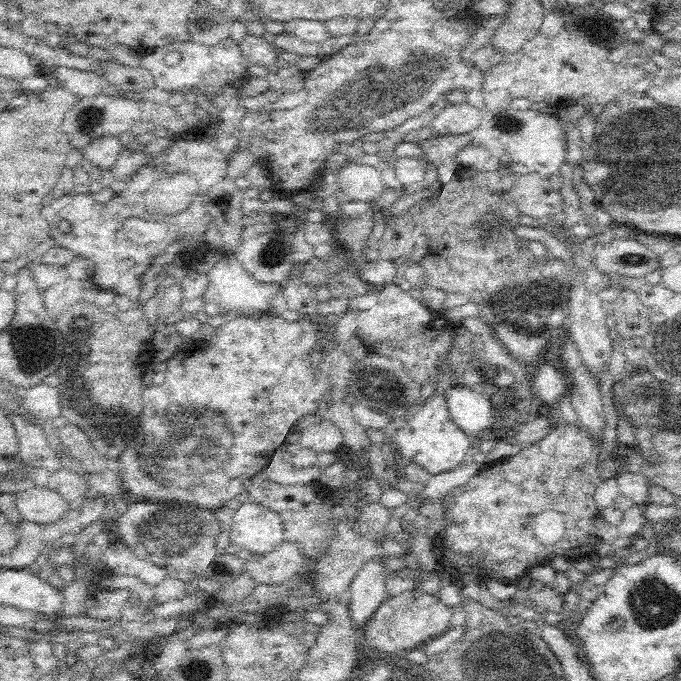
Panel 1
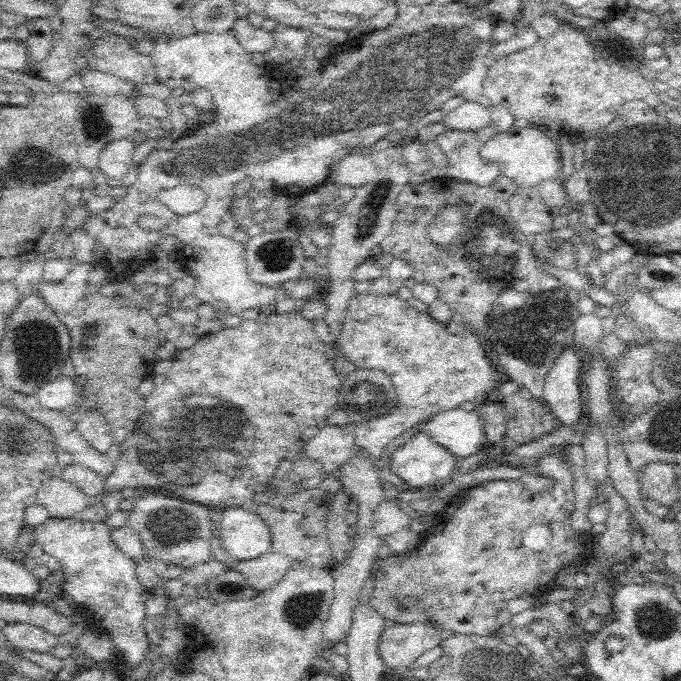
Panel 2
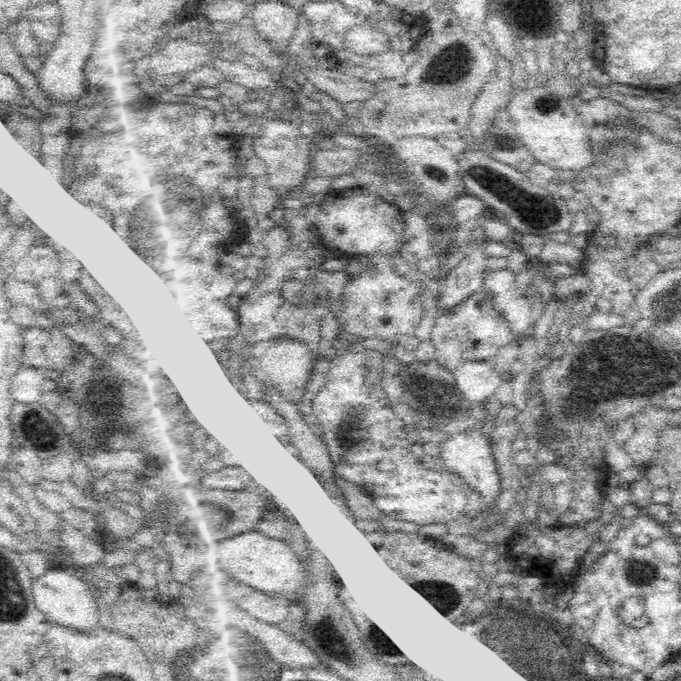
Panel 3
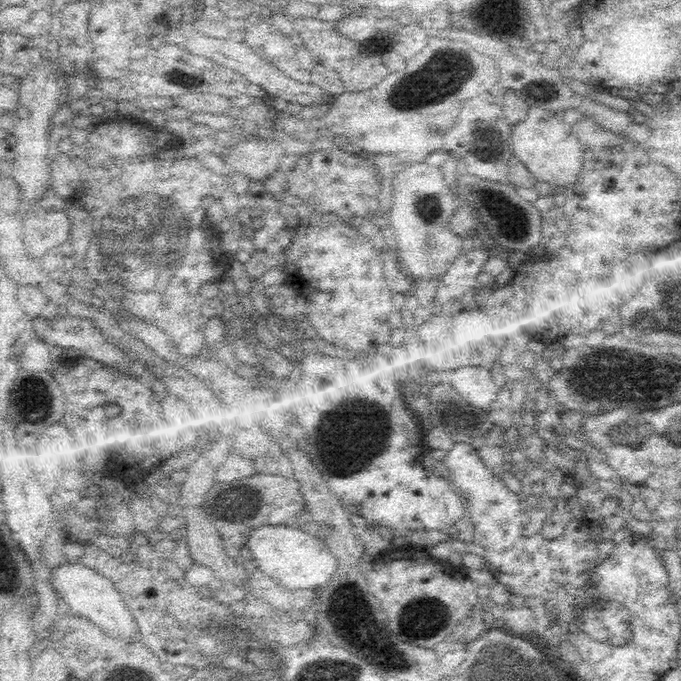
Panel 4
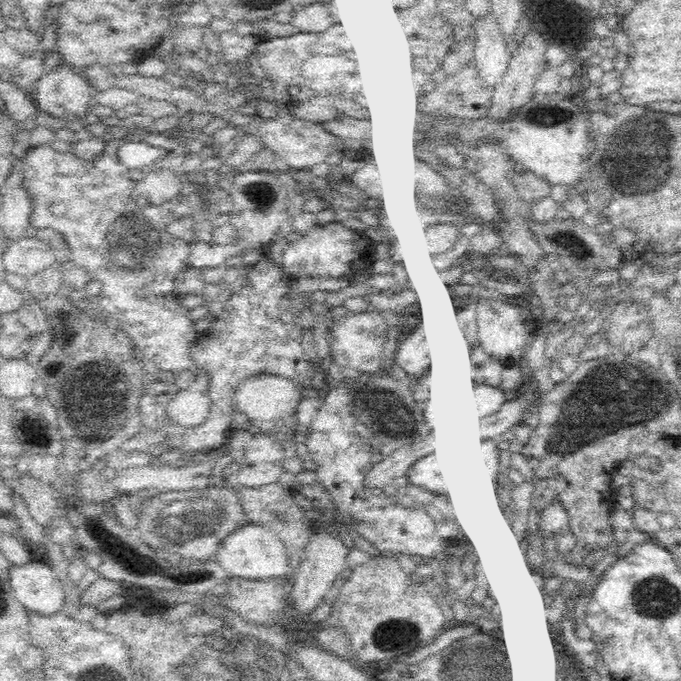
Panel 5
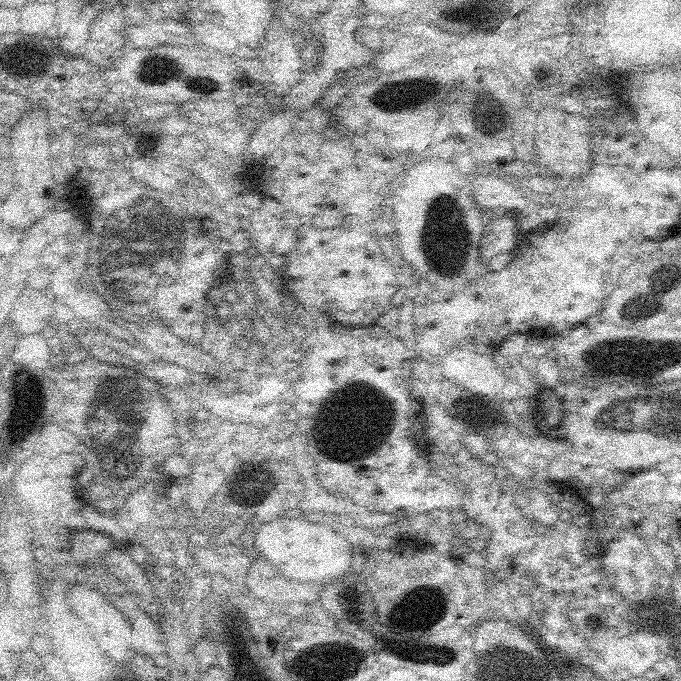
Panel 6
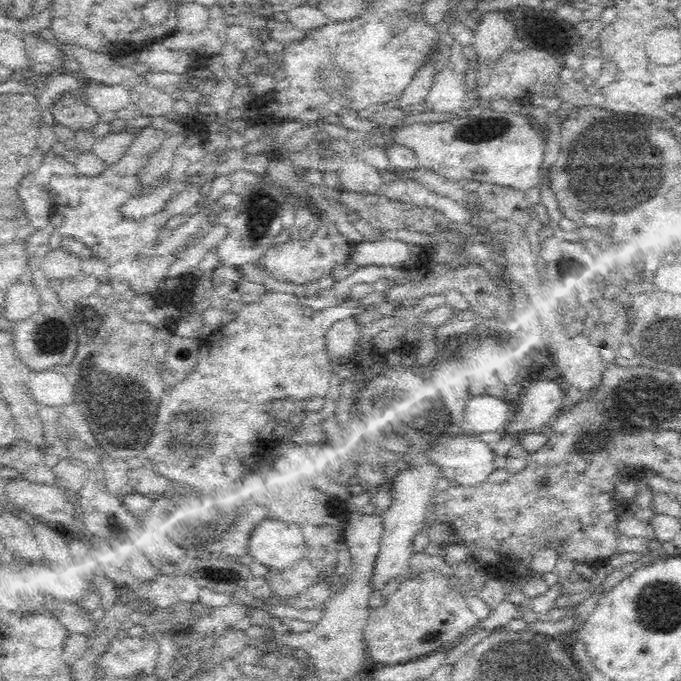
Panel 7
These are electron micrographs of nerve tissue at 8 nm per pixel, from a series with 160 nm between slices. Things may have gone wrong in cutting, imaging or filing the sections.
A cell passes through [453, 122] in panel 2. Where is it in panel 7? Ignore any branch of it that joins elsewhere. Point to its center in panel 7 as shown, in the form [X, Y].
[448, 91]

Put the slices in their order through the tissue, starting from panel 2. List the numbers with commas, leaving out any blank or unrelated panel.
2, 1, 7, 5, 3, 4, 6

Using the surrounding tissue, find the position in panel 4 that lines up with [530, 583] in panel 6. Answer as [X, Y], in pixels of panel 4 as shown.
[530, 590]

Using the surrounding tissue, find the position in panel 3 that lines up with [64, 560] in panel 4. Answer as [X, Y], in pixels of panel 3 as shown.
[56, 574]

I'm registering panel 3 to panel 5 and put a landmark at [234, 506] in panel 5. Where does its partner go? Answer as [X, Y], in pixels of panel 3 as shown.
[228, 510]

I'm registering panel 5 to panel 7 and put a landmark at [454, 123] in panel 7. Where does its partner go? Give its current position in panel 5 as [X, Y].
[492, 118]

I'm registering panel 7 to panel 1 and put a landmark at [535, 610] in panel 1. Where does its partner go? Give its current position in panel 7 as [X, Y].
[549, 621]

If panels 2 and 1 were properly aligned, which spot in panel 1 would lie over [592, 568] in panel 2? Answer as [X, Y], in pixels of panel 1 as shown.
[598, 557]

